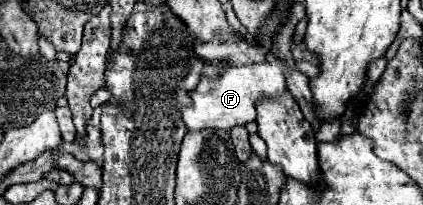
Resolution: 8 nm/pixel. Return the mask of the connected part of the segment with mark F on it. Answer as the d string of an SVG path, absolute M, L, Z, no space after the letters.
M269 53L267 61L263 63L247 63L247 65L231 65L217 77L201 77L199 85L189 91L191 105L181 107L181 119L189 131L201 131L201 129L223 129L229 131L237 125L245 125L249 121L255 121L255 101L259 97L269 95L281 95L287 91L285 85L285 61L273 57Z

